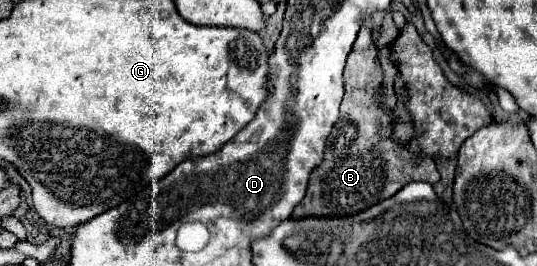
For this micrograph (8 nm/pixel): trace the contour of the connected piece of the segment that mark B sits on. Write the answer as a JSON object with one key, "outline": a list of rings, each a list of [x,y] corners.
{"outline":[[[362,27],[344,67],[346,95],[340,105],[340,119],[326,139],[324,161],[310,173],[306,197],[296,207],[294,219],[350,217],[396,195],[406,183],[436,183],[440,179],[434,159],[414,155],[392,141],[390,111],[382,111],[374,105],[374,95],[382,83],[382,67],[374,59],[376,53],[372,33]]]}

